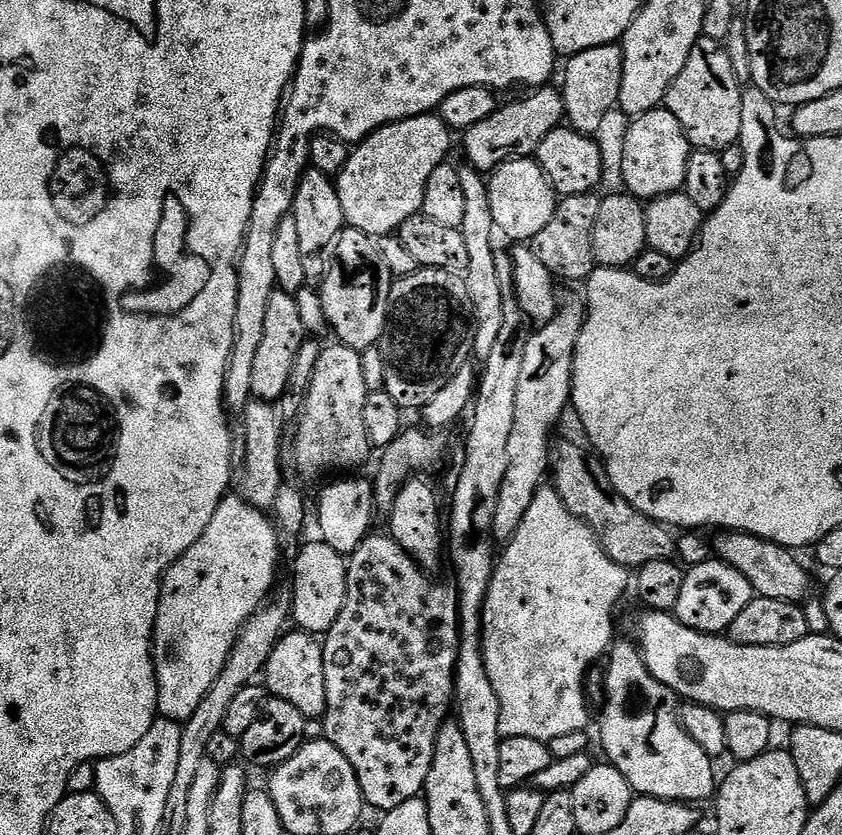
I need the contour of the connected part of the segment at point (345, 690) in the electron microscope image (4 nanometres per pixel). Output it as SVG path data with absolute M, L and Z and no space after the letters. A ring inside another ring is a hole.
M369 534L363 542L347 557L348 585L346 598L334 626L323 637L324 669L326 670L326 710L322 717L324 724L323 739L329 740L339 752L354 766L354 774L358 778L358 786L364 795L364 803L369 809L377 808L380 814L393 812L402 802L417 799L423 793L424 783L430 774L430 766L434 762L434 750L438 742L438 734L449 719L448 711L453 711L456 694L456 663L460 653L460 599L451 583L439 584L424 569L420 568L408 554L398 546L391 535L376 536Z

